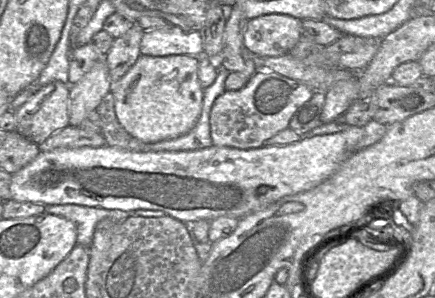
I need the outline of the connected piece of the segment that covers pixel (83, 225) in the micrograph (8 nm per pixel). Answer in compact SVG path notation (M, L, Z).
M77 204L46 205L44 212L73 222L77 230L76 243L84 247L91 245L95 227L101 220L109 218L121 222L128 217L133 217L133 211L108 210Z

